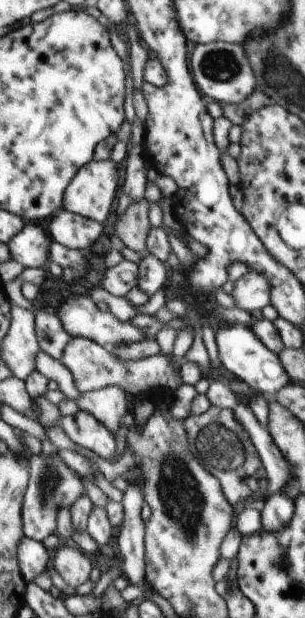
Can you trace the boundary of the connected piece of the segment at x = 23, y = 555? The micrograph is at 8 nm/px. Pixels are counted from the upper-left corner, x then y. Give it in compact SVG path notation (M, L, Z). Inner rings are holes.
M26 537L20 545L20 563L23 567L24 577L29 583L35 583L38 575L50 569L52 557L48 555L48 549L43 542Z

